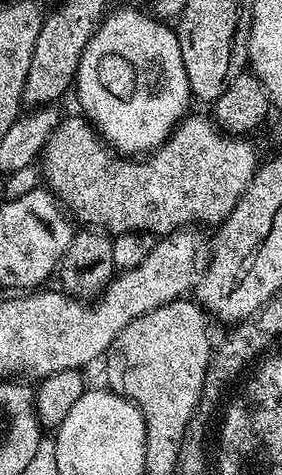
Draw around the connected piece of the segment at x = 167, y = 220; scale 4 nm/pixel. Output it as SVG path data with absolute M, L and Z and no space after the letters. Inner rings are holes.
M193 114L184 117L159 149L143 157L124 156L112 150L86 117L62 117L43 146L42 181L76 223L83 222L79 224L112 236L140 232L166 236L176 230L194 227L194 222L218 224L229 216L229 212L233 212L237 200L241 200L245 188L249 188L261 165L261 157L250 142L250 137L225 134L210 117L202 118L199 114Z

